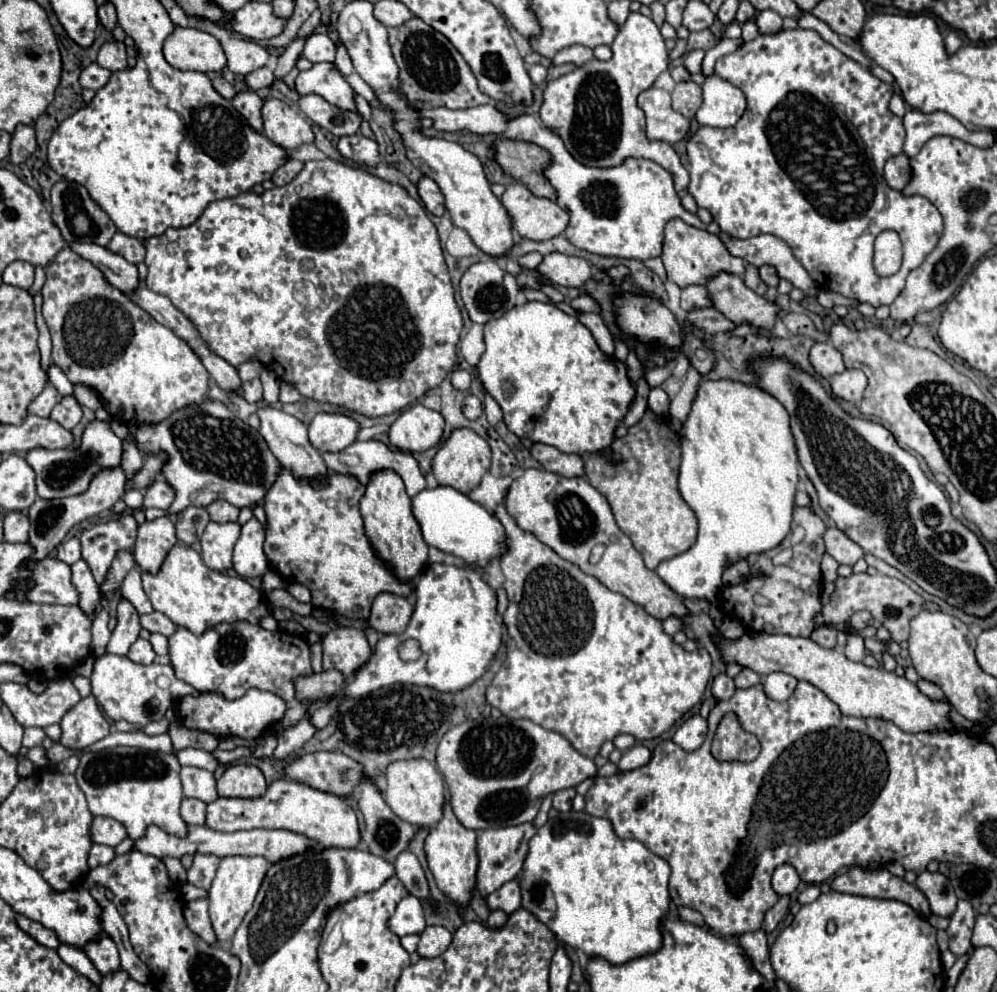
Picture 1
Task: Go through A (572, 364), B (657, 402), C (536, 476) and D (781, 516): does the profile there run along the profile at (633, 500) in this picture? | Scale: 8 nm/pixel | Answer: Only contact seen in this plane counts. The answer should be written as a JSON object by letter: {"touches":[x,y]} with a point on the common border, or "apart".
{"A":{"touches":[593,452]},"B":{"touches":[656,413]},"C":{"touches":[619,527]},"D":{"touches":[686,503]}}

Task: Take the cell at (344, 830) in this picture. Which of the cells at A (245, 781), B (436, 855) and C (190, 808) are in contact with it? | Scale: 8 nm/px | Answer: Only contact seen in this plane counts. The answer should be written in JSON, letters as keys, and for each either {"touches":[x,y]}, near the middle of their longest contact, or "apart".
{"A":{"touches":[245,798]},"B":"apart","C":{"touches":[205,814]}}

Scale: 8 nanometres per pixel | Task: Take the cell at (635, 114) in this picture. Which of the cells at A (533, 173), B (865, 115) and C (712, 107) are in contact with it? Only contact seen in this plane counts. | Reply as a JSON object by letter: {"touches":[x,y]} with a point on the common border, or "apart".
{"A":"apart","B":{"touches":[689,179]},"C":"apart"}

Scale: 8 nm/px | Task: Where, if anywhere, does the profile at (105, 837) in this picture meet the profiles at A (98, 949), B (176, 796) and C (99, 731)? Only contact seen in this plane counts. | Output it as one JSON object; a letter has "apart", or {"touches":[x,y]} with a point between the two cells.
{"A":"apart","B":{"touches":[114,819]},"C":"apart"}

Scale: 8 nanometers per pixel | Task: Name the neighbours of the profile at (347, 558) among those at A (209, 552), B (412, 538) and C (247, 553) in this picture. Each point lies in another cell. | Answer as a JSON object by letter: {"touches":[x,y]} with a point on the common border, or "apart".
{"A":"apart","B":{"touches":[375,549]},"C":{"touches":[264,550]}}

